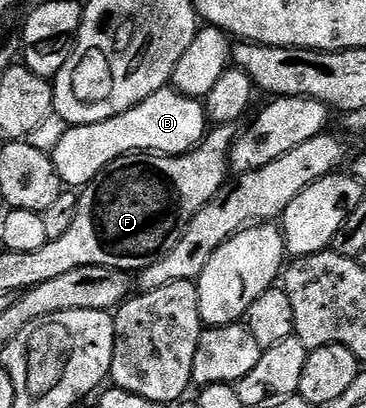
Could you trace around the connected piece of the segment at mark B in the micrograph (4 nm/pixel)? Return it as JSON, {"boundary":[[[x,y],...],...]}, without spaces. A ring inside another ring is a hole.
{"boundary":[[[167,86],[144,98],[144,102],[132,106],[127,112],[116,114],[104,122],[67,127],[64,138],[60,138],[53,150],[52,159],[63,185],[78,190],[95,180],[116,158],[131,154],[183,156],[206,137],[207,131],[203,101],[183,96]]]}

